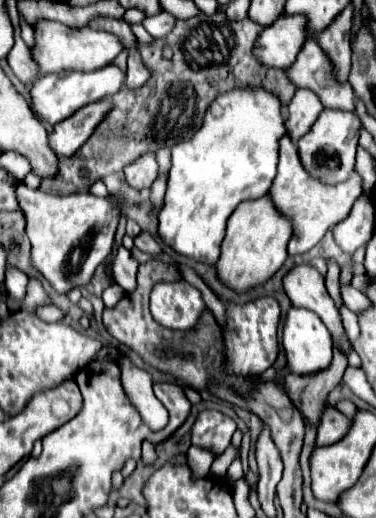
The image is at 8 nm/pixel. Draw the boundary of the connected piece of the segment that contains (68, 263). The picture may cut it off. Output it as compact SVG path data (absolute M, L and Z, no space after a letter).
M20 180L16 184L18 204L26 216L26 236L30 240L30 264L58 294L68 294L72 288L86 286L94 270L112 254L114 234L120 218L120 204L116 198L98 198L94 194L68 194L68 196L50 196L40 190L24 186Z

